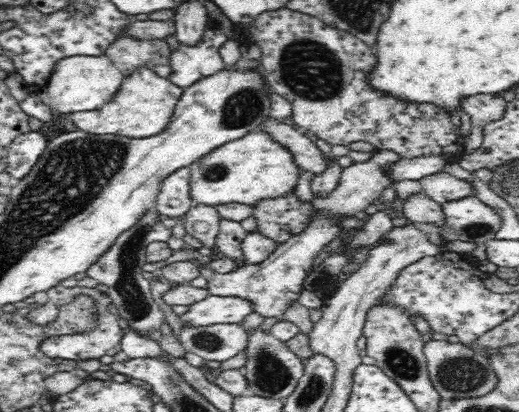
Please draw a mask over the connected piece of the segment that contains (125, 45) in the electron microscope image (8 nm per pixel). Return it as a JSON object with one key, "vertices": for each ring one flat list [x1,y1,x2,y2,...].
{"vertices":[[127,34,120,35,105,51,122,75,130,75,137,67,148,67,166,78,172,73,171,53,166,40,138,39]]}

